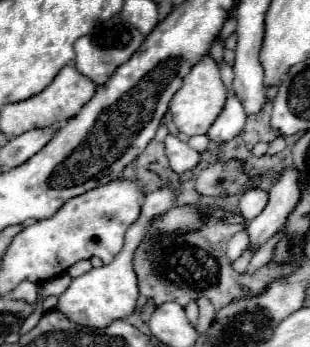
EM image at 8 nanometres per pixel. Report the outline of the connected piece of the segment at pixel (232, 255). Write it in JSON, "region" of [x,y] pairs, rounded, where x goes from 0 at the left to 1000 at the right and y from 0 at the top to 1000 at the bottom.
{"region":[[[777,663],[758,680],[745,680],[745,692],[732,697],[732,726],[726,726],[732,749],[739,755],[758,755],[771,744],[771,732],[784,732],[790,709],[797,709],[797,669]]]}

